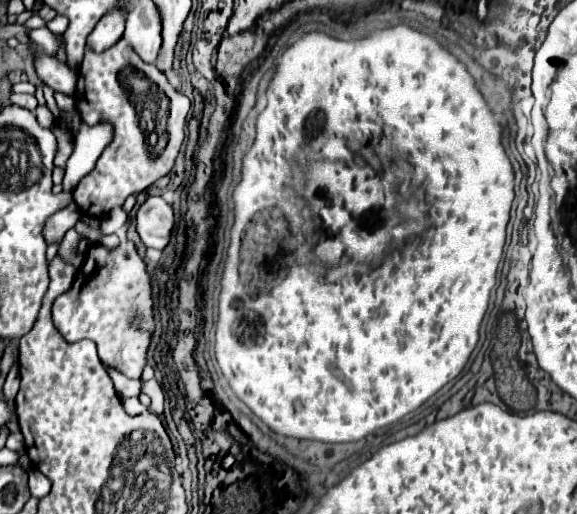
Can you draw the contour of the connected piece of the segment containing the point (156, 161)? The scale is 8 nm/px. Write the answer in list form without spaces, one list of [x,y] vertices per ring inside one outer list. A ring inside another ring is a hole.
[[[120,38],[114,46],[96,52],[92,48],[86,48],[84,52],[84,60],[80,64],[78,70],[78,88],[76,88],[76,108],[82,116],[82,120],[86,124],[98,124],[100,120],[108,120],[114,124],[114,140],[112,144],[108,144],[108,148],[102,152],[102,156],[98,158],[94,170],[84,176],[80,180],[80,184],[74,188],[74,202],[80,206],[82,214],[86,216],[94,216],[94,218],[102,218],[106,216],[114,206],[124,204],[124,200],[130,194],[138,194],[146,188],[150,188],[158,178],[166,176],[172,168],[174,168],[174,160],[180,152],[180,146],[184,142],[184,130],[186,130],[186,116],[190,110],[190,100],[176,92],[168,80],[152,66],[144,64],[136,52],[132,50],[132,46],[128,44],[126,38]],[[128,66],[146,72],[146,78],[156,84],[158,88],[162,88],[162,92],[168,98],[168,144],[162,150],[162,154],[158,156],[150,156],[150,148],[146,144],[146,136],[140,130],[140,118],[134,110],[134,104],[130,102],[128,90],[120,84],[118,74],[122,70],[126,70]]]

